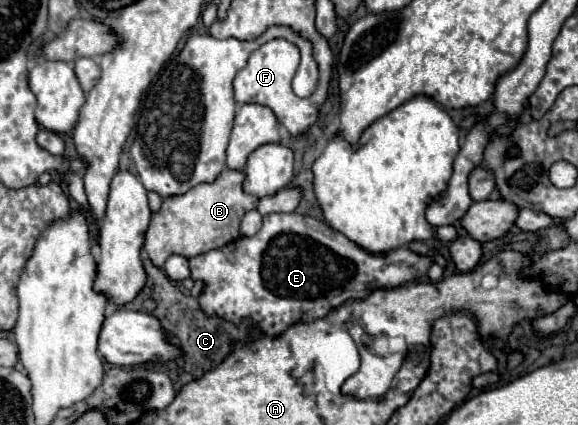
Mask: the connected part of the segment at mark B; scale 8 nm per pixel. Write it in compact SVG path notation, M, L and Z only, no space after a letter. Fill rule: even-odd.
M225 169L213 183L201 183L183 195L165 197L161 209L153 213L145 235L145 251L151 263L163 269L169 255L183 255L189 259L237 241L243 215L257 205L257 197L245 195L245 191L241 191L241 183L241 171Z

